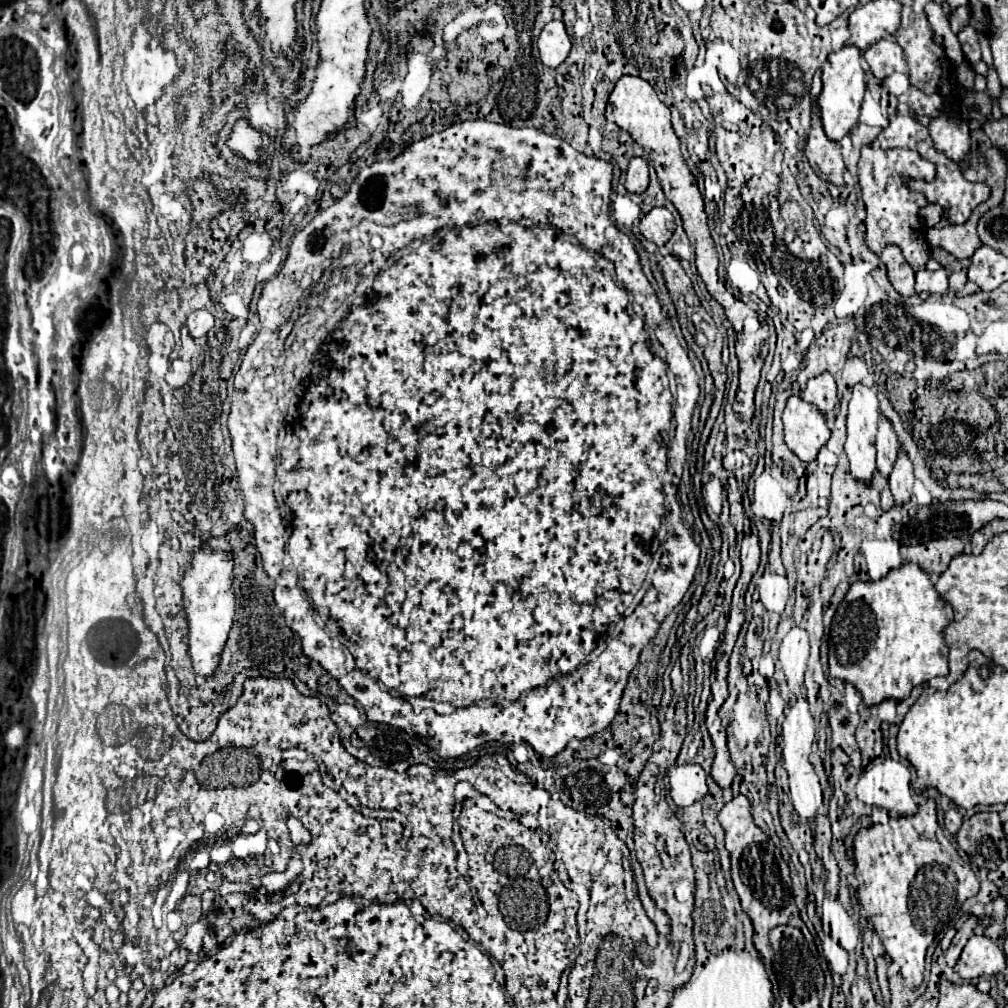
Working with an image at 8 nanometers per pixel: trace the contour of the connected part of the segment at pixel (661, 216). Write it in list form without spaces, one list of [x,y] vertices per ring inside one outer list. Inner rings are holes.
[[[652,208],[644,214],[638,228],[646,240],[662,246],[674,234],[674,216],[666,208]]]

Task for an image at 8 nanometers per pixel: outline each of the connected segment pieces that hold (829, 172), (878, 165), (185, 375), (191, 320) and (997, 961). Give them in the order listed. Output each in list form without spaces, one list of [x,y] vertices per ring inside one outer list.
[[[816,102],[812,104],[811,110],[811,128],[804,146],[804,154],[808,158],[808,164],[812,166],[812,170],[826,182],[832,182],[836,186],[844,186],[844,160],[840,154],[840,144],[836,144],[834,140],[828,140],[828,136],[824,136],[824,128],[818,112]]]
[[[876,142],[862,148],[858,162],[858,178],[862,188],[862,200],[866,204],[866,244],[872,252],[880,254],[888,244],[896,244],[914,272],[924,270],[930,258],[930,244],[926,240],[926,226],[920,222],[920,208],[930,202],[924,200],[922,192],[908,186],[908,176],[912,180],[936,180],[936,166],[924,160],[916,150],[910,148],[890,148],[882,150]]]
[[[176,358],[176,360],[172,360],[172,364],[170,364],[170,370],[168,370],[168,374],[166,374],[166,382],[168,382],[172,388],[182,388],[182,386],[190,380],[190,376],[192,376],[190,362]]]
[[[196,310],[188,316],[186,326],[192,338],[202,338],[208,334],[208,330],[214,328],[214,316],[208,310]]]
[[[970,936],[962,950],[962,956],[954,970],[964,980],[976,980],[980,976],[992,976],[1006,968],[1006,958],[1000,946],[988,936]]]

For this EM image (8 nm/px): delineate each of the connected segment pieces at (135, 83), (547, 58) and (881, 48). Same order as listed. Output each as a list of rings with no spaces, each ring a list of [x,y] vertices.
[[[164,48],[164,52],[144,52],[144,56],[124,58],[122,80],[136,110],[144,112],[146,106],[156,104],[156,100],[176,84],[178,72],[176,54],[168,48]]]
[[[552,20],[544,26],[538,38],[538,50],[540,50],[542,64],[550,70],[556,70],[568,58],[570,38],[566,34],[562,20]]]
[[[882,38],[882,40],[874,42],[864,52],[864,60],[868,62],[868,66],[876,78],[886,78],[892,72],[908,74],[904,52],[892,38]]]

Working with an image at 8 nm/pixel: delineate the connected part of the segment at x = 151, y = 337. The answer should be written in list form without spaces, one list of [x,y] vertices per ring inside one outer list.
[[[152,324],[148,328],[148,334],[146,334],[146,344],[150,348],[150,352],[154,354],[162,354],[162,356],[168,356],[174,348],[174,336],[170,332],[170,328],[166,324]]]

